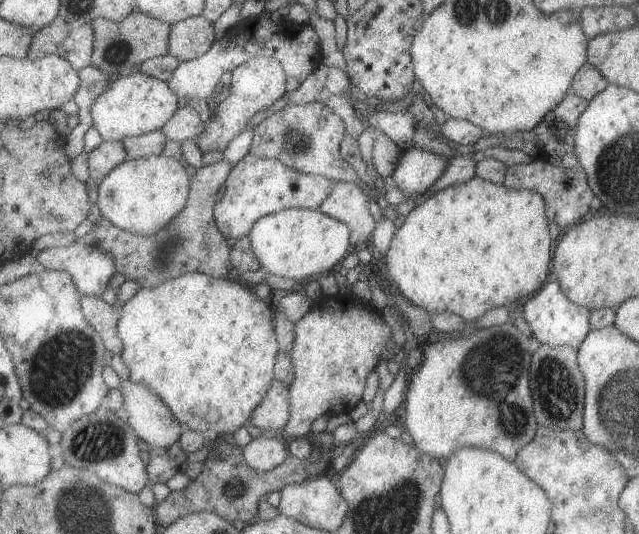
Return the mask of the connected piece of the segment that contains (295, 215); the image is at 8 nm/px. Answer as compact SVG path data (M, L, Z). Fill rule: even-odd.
M295 207L261 218L249 236L259 260L263 263L263 270L298 281L311 278L311 276L319 276L319 274L325 275L331 272L331 268L337 262L341 263L341 260L345 259L345 254L349 252L351 229L347 223L334 219L319 209Z

